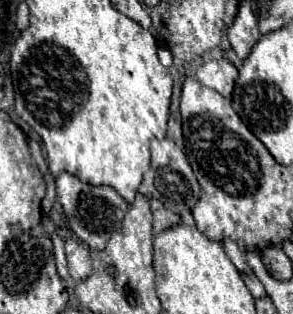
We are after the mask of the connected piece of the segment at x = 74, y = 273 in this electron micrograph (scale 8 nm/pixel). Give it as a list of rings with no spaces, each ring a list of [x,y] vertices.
[[[74,238],[66,240],[66,260],[68,260],[68,272],[74,278],[74,282],[86,280],[92,274],[90,250],[80,240]]]

